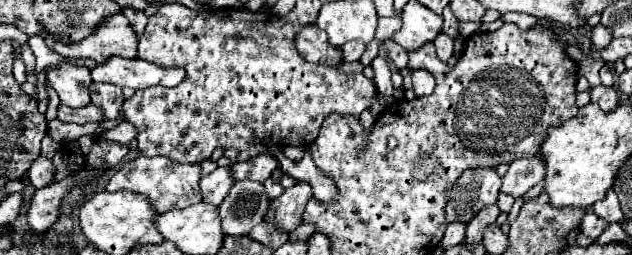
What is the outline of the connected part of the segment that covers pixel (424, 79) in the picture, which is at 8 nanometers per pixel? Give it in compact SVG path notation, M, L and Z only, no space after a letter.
M413 70L411 72L411 78L413 78L413 88L415 88L415 94L417 96L429 96L433 92L435 80L433 80L433 74L431 72Z

